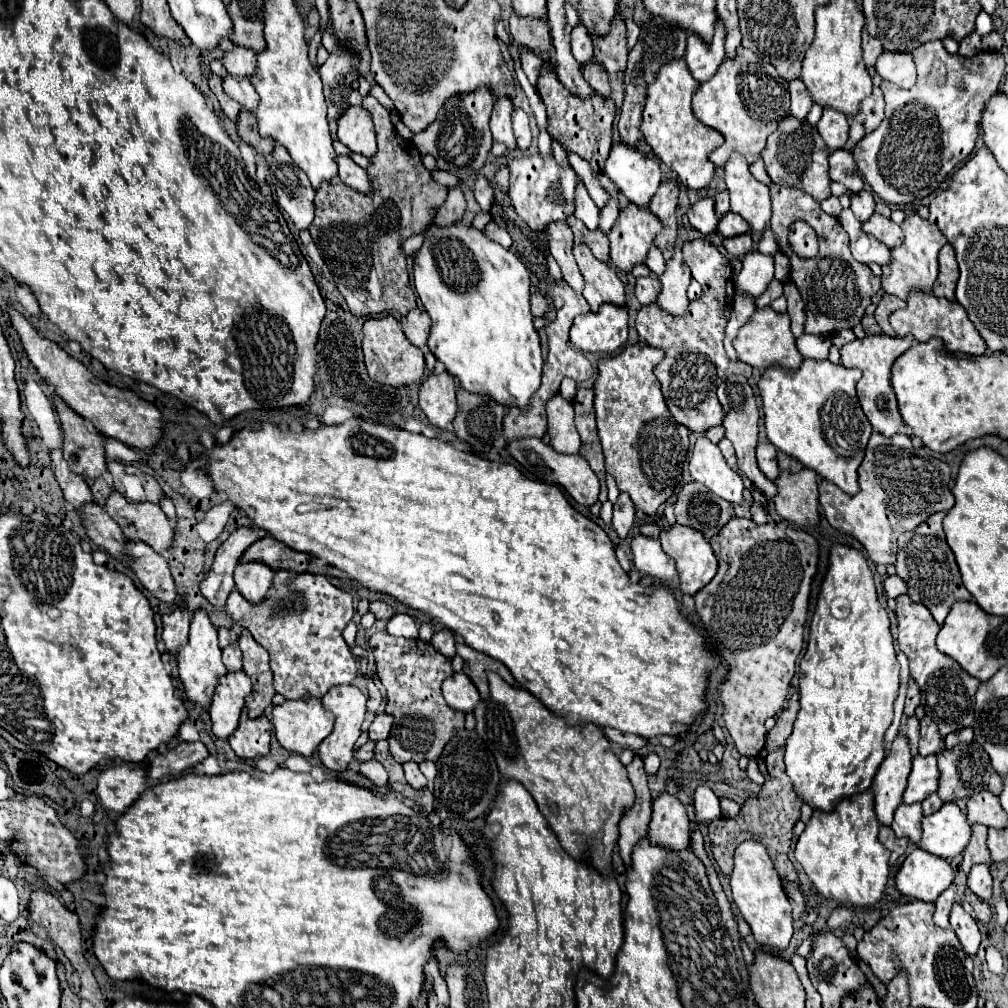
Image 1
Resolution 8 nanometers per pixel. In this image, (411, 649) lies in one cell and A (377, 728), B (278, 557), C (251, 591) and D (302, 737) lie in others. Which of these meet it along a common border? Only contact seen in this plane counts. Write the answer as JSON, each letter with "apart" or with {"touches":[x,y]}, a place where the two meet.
{"A":{"touches":[393,724]},"B":"apart","C":"apart","D":"apart"}

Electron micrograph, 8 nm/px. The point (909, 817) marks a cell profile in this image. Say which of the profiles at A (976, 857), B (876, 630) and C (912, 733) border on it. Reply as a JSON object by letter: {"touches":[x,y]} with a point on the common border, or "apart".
{"A":"apart","B":"apart","C":"apart"}

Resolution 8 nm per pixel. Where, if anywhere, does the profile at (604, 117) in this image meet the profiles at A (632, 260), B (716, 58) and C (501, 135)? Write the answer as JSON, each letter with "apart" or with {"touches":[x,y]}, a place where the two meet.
{"A":{"touches":[617,216]},"B":"apart","C":"apart"}

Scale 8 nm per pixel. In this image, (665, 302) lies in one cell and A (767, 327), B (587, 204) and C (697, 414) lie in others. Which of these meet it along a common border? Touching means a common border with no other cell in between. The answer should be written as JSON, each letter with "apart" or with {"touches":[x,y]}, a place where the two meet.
{"A":"apart","B":"apart","C":{"touches":[672,315]}}

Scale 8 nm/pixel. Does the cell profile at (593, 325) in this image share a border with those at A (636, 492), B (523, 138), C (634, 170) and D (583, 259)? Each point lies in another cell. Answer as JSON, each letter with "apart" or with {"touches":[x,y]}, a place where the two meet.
{"A":{"touches":[614,352]},"B":"apart","C":"apart","D":{"touches":[607,303]}}

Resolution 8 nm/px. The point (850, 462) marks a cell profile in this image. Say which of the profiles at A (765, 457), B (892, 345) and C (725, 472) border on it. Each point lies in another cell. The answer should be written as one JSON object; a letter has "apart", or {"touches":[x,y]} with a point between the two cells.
{"A":{"touches":[773,445]},"B":{"touches":[856,394]},"C":"apart"}

